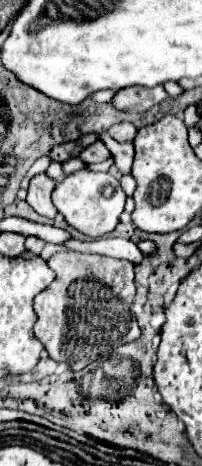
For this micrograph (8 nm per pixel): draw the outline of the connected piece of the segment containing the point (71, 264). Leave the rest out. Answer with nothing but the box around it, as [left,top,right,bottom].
[34,250,140,372]

